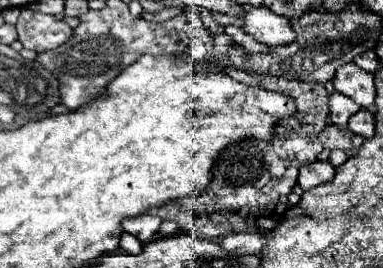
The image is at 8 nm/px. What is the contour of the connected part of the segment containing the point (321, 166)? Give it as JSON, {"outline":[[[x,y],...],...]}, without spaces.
{"outline":[[[314,161],[300,169],[298,185],[302,187],[302,191],[308,191],[320,183],[332,181],[332,177],[334,177],[334,167],[328,161]]]}

